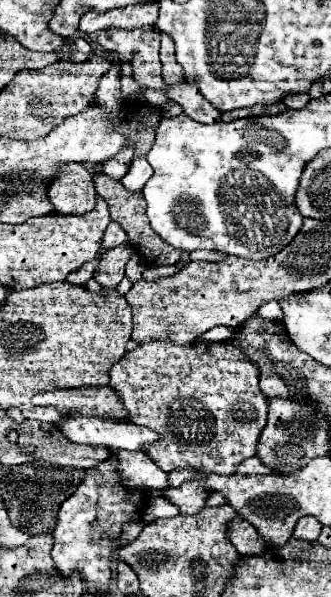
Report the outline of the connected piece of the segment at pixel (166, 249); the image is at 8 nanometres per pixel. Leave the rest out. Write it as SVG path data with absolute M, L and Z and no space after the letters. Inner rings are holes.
M96 175L94 177L94 185L96 185L96 193L108 203L108 209L110 209L110 217L122 225L122 229L126 231L128 235L128 243L148 261L148 265L174 265L178 259L180 259L180 253L178 249L172 249L170 245L166 245L150 227L148 223L148 217L146 217L146 203L144 203L144 197L138 195L138 193L130 193L122 187L120 181L114 181L106 175Z

